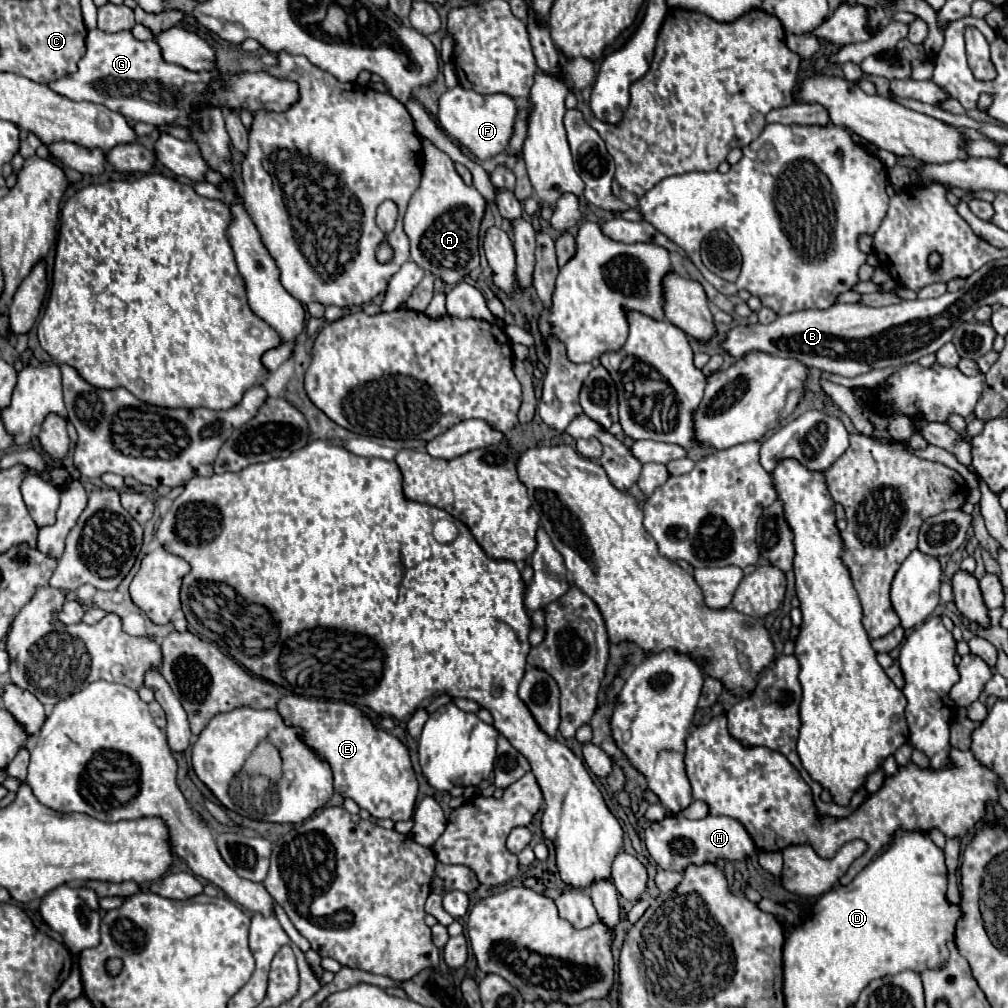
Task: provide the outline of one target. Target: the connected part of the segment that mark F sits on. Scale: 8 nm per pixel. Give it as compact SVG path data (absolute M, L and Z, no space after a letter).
M461 85L445 91L437 101L437 119L441 129L449 139L457 141L459 147L465 147L475 159L489 159L507 149L515 115L517 103L509 95L479 95L473 89L463 89Z

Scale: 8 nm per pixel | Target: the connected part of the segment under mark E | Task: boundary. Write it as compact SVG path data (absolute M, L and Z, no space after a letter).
M285 693L277 701L277 711L287 725L301 729L303 743L309 749L313 749L319 759L323 759L325 763L331 765L337 793L353 799L361 809L367 809L373 817L379 817L379 819L407 821L413 817L419 785L415 779L409 751L395 735L391 735L383 729L377 729L359 707L343 703L343 701L323 701L323 699L311 699L311 697L299 697L299 695Z

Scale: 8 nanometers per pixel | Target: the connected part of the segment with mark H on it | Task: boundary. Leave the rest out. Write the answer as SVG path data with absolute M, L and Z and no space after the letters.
M667 815L663 821L655 821L647 827L645 845L649 855L655 859L659 867L667 871L679 871L679 873L683 873L689 865L715 863L717 859L745 861L747 857L757 853L757 847L749 837L747 829L737 819L731 819L725 815L719 815L719 817L707 815L699 821Z

